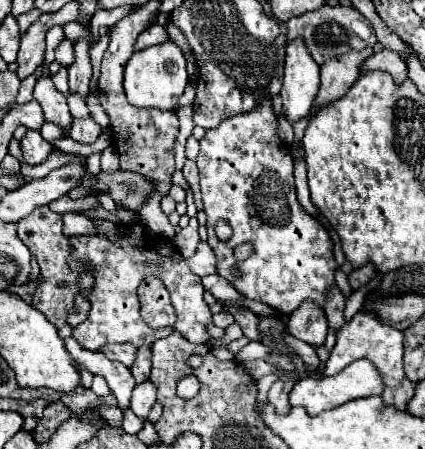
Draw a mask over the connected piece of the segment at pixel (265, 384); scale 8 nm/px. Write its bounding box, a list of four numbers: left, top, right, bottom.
[256,373,278,404]

